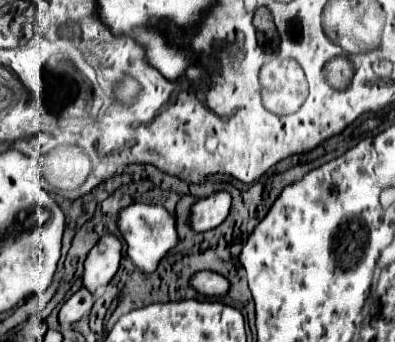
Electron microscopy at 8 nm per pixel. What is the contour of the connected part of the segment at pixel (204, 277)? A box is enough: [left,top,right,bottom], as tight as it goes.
[191,271,229,297]

